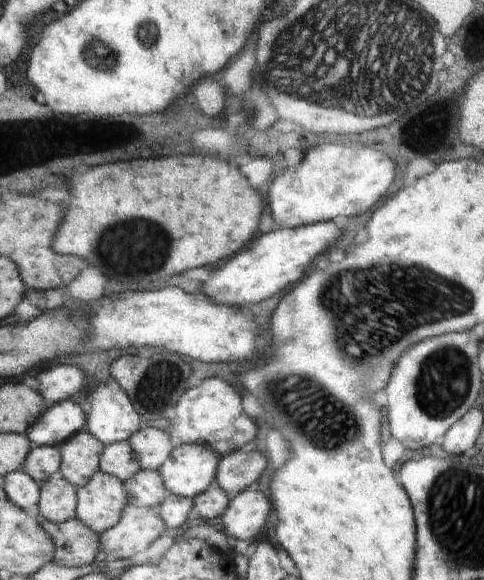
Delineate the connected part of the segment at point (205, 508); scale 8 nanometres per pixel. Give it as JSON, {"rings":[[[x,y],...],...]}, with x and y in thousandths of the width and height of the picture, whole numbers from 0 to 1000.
{"rings":[[[442,829],[417,852],[399,860],[397,869],[397,891],[446,902],[469,879],[475,860],[465,845]]]}

